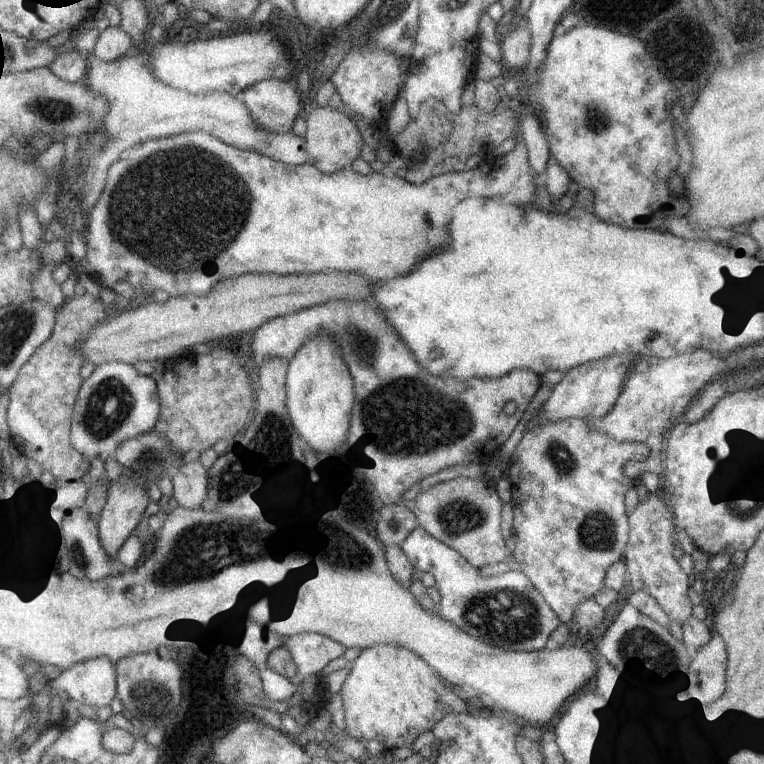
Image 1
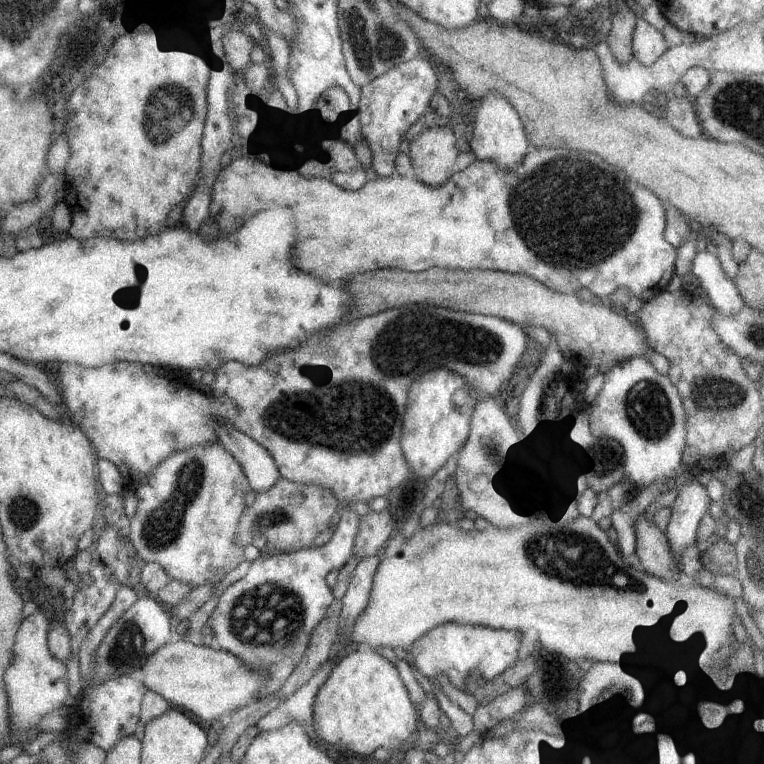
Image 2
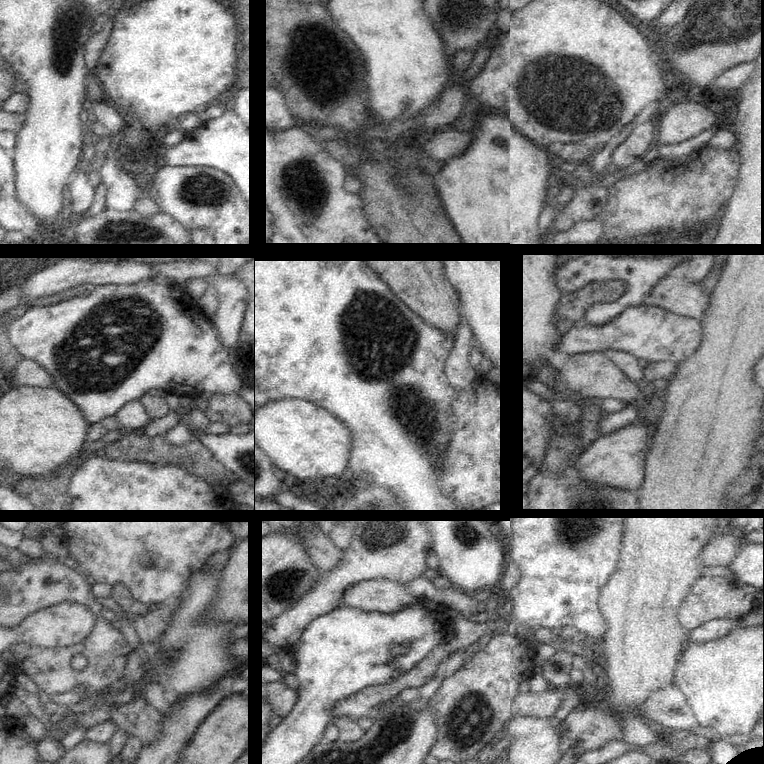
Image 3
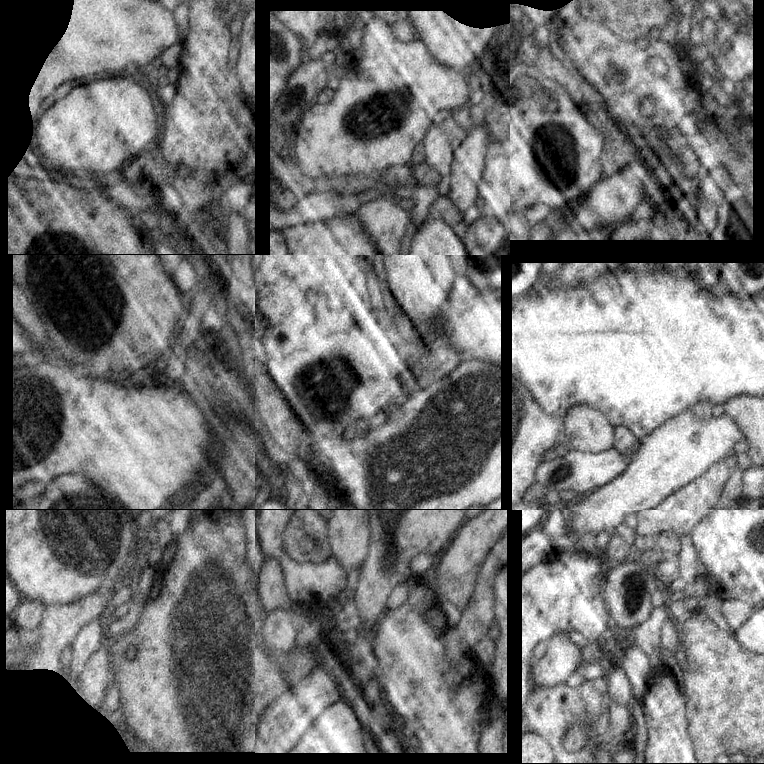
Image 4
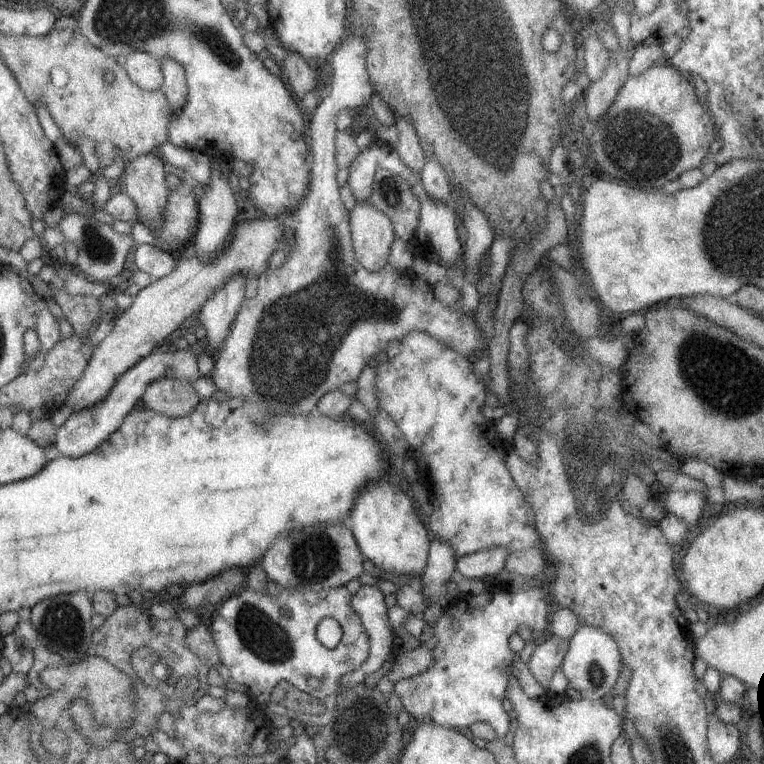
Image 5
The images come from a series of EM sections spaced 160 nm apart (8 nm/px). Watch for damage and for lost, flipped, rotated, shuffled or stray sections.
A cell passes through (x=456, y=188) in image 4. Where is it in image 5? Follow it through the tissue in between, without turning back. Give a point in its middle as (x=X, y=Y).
(x=369, y=604)

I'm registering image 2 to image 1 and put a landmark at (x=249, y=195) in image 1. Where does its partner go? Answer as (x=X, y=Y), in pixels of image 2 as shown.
(x=514, y=195)

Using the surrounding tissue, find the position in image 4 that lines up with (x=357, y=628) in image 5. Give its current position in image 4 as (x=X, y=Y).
(x=493, y=165)

